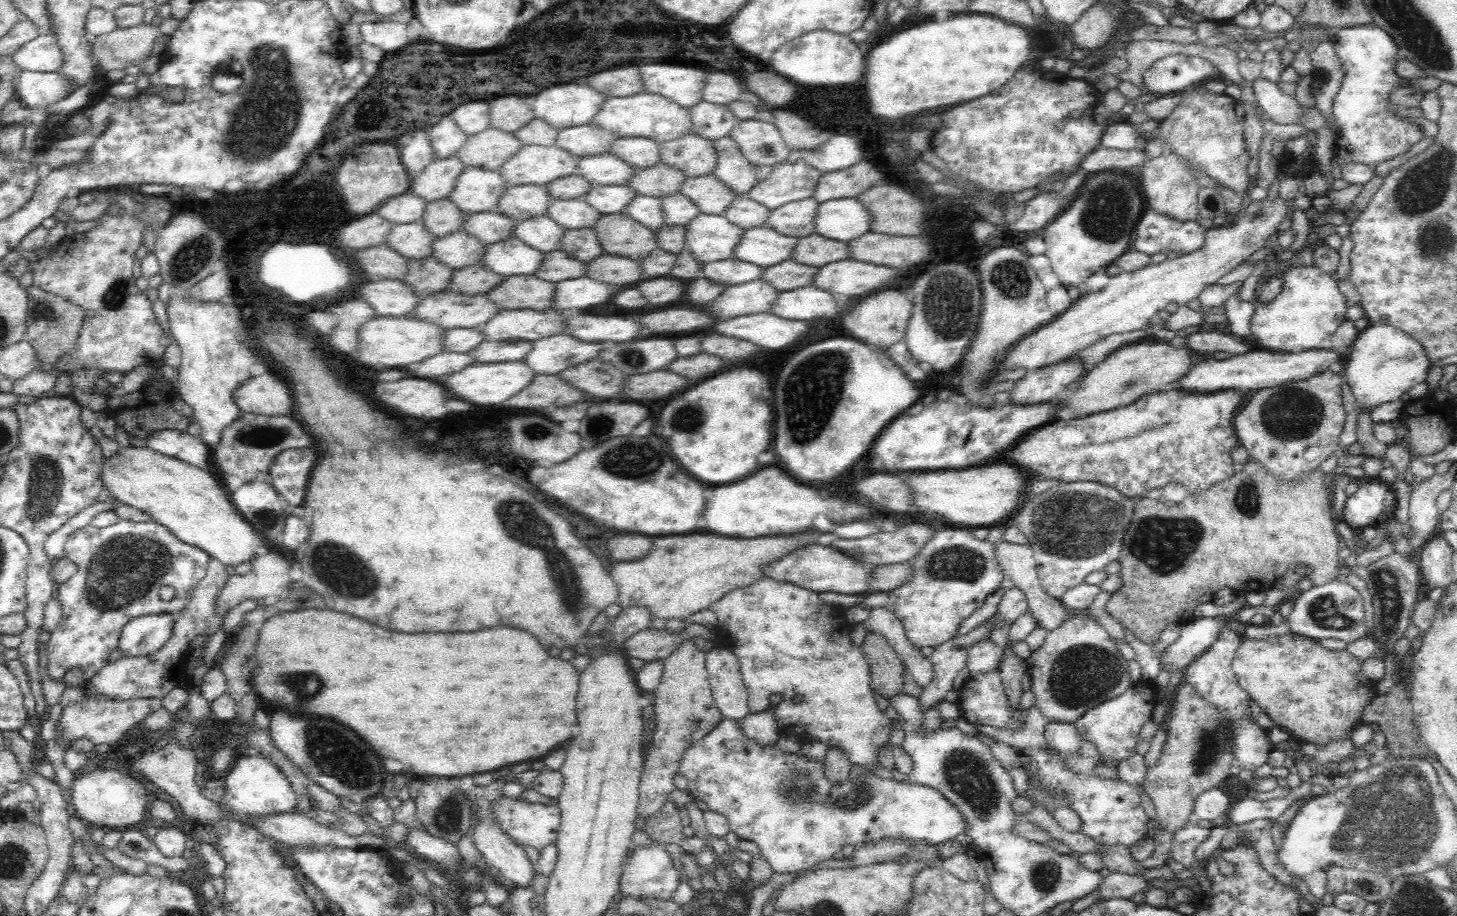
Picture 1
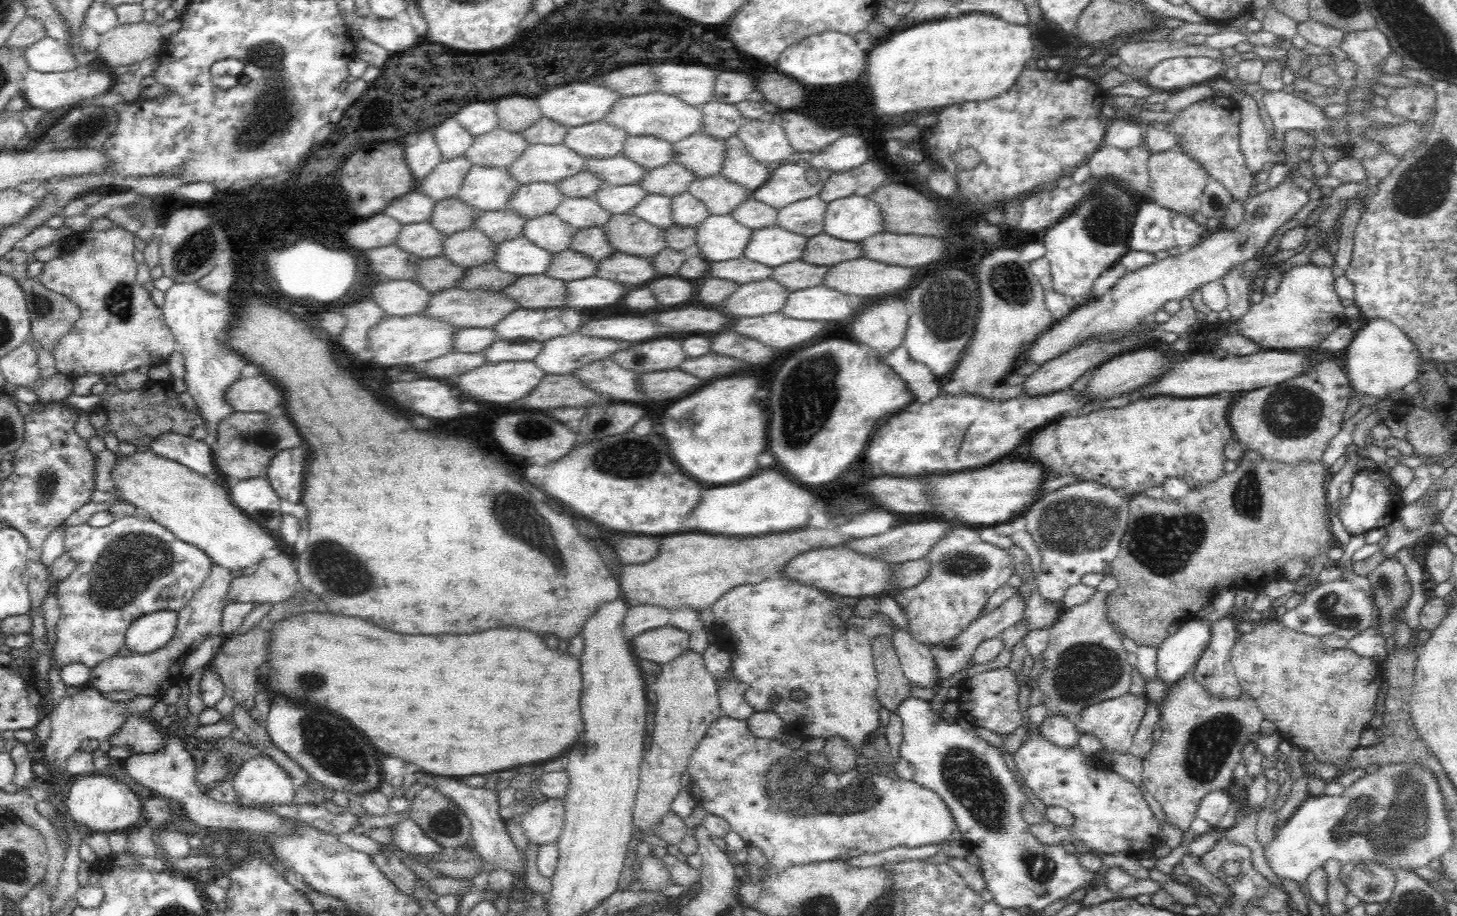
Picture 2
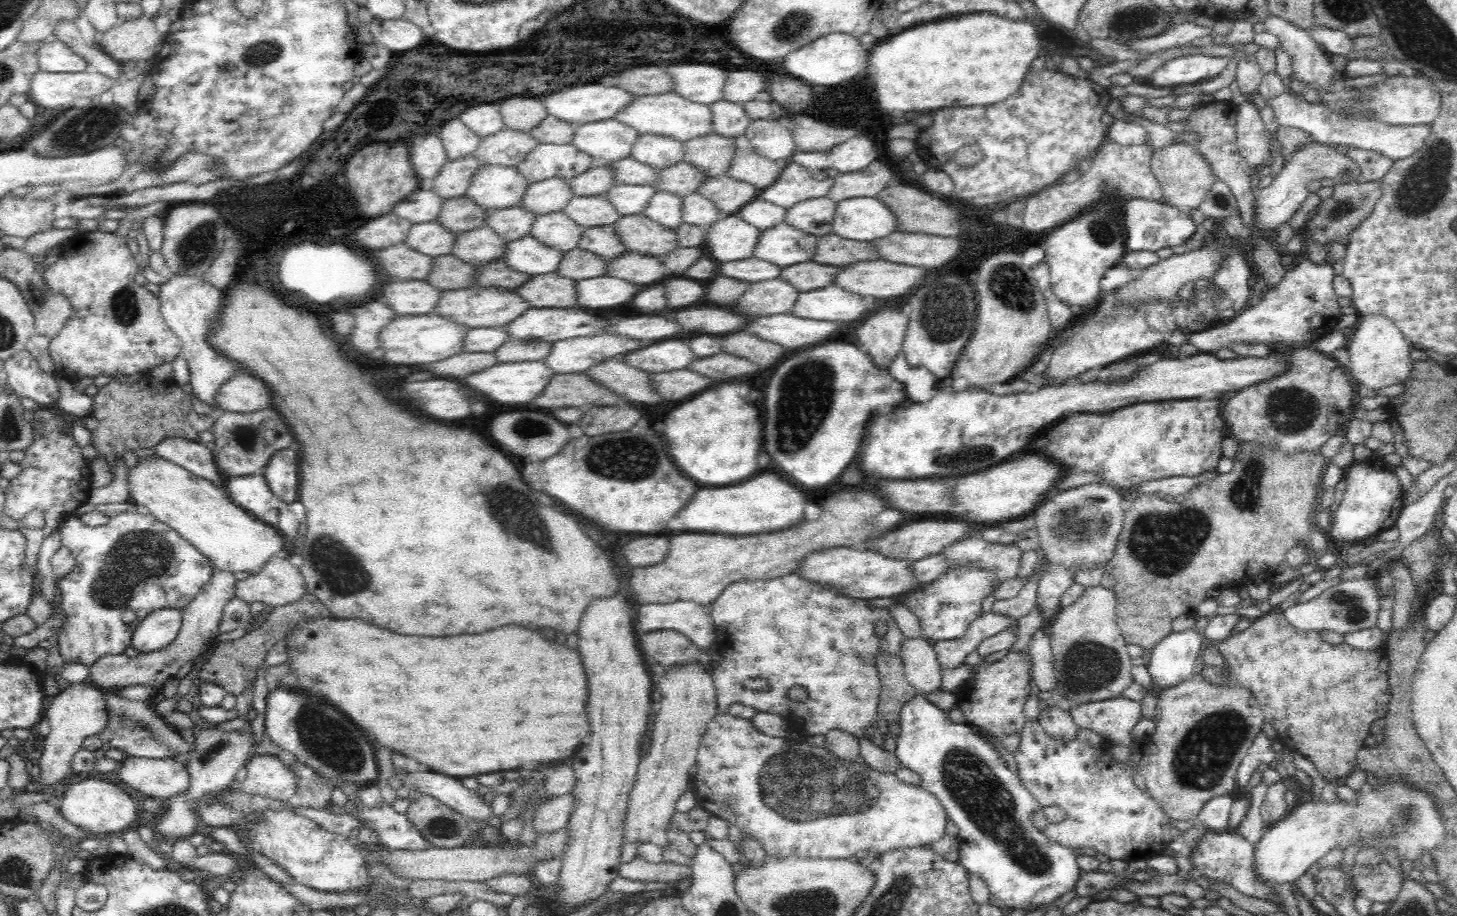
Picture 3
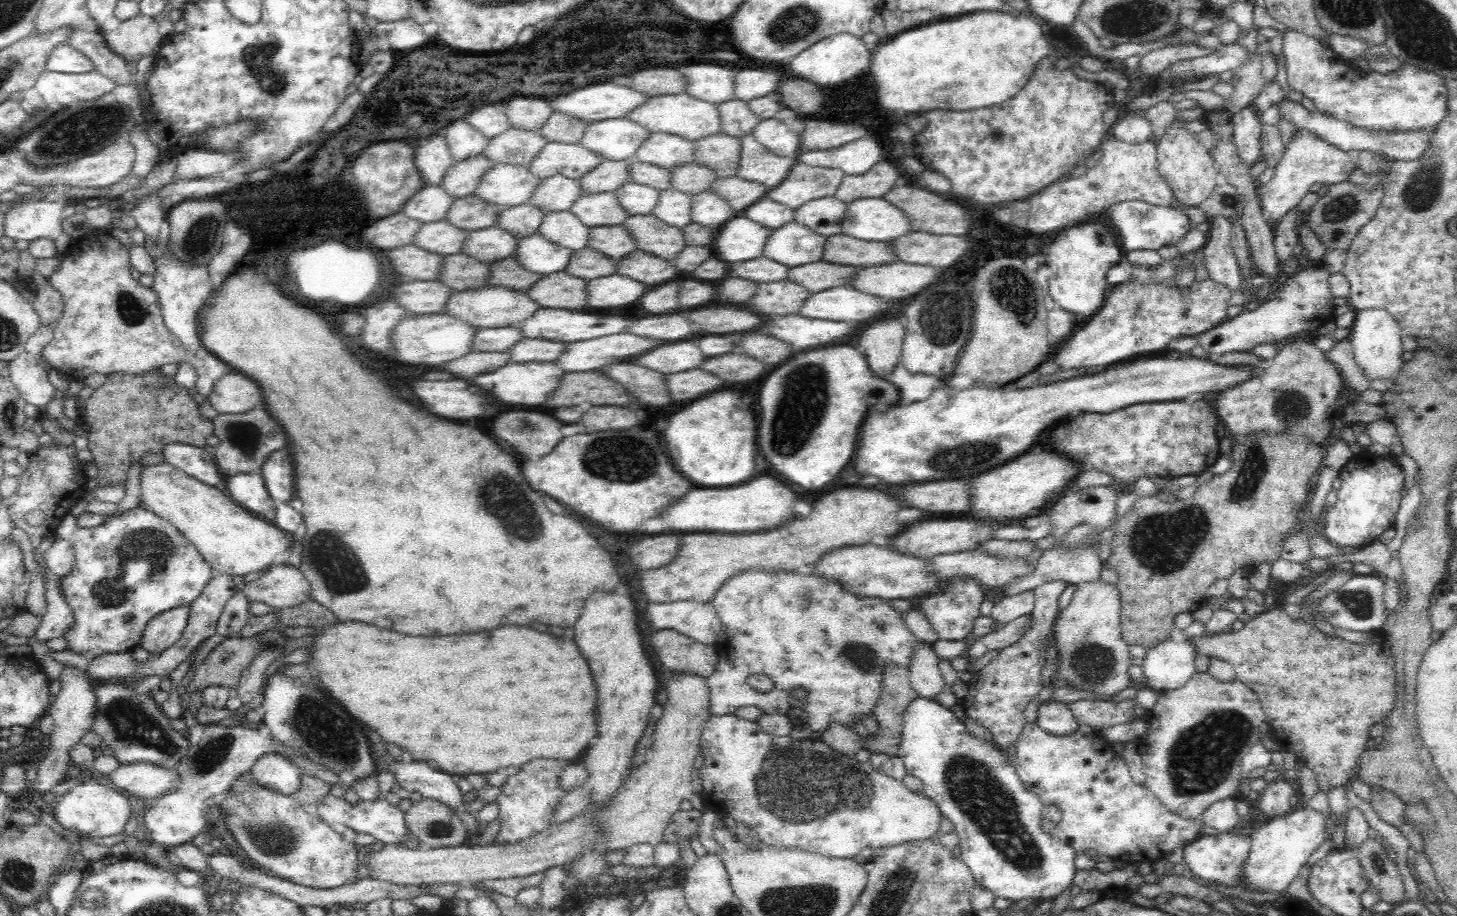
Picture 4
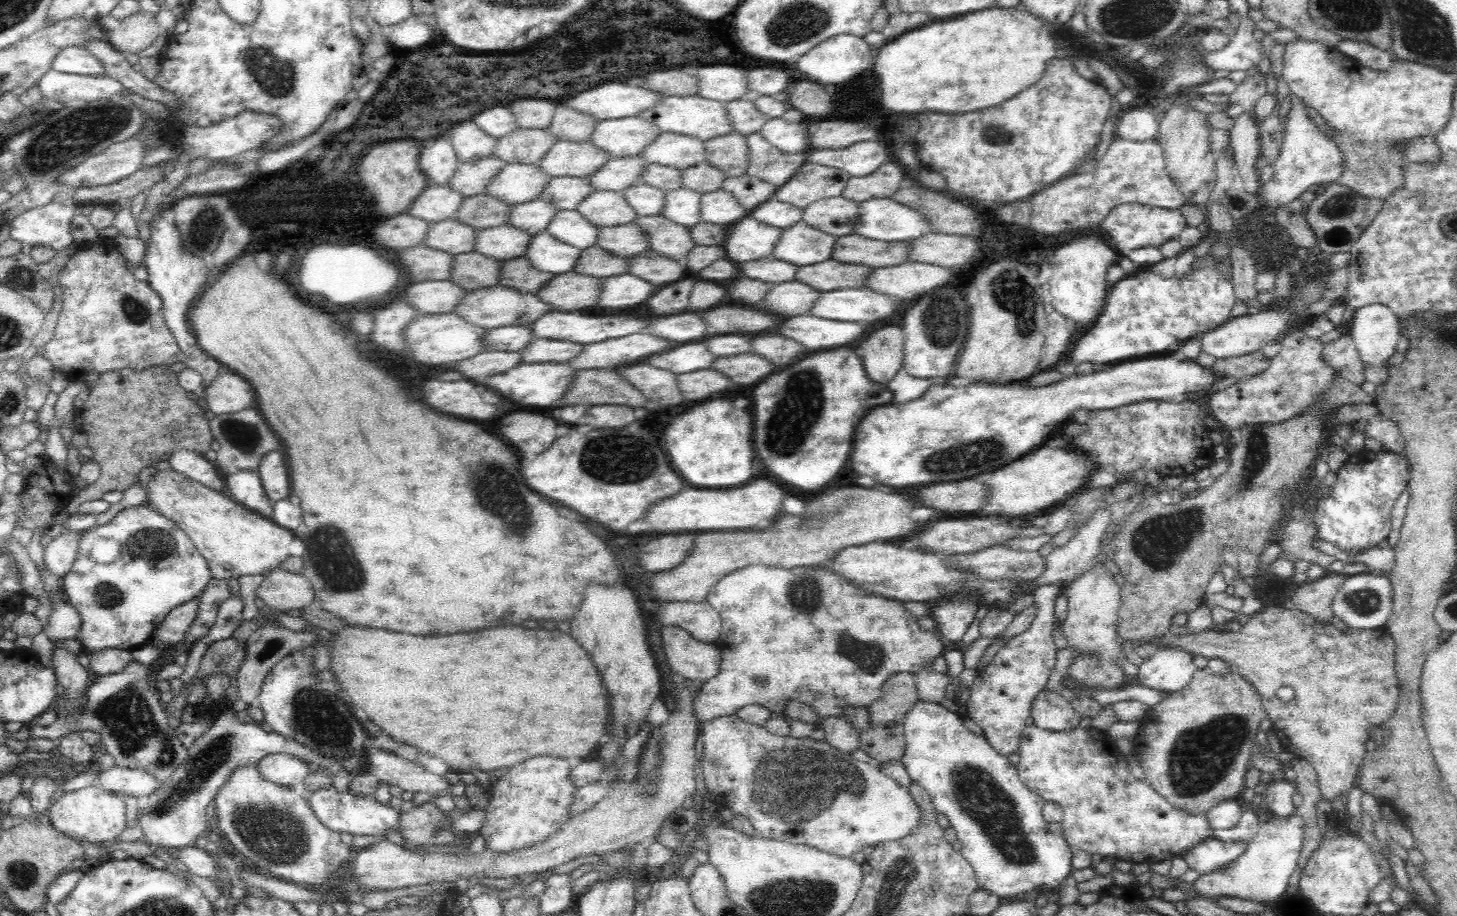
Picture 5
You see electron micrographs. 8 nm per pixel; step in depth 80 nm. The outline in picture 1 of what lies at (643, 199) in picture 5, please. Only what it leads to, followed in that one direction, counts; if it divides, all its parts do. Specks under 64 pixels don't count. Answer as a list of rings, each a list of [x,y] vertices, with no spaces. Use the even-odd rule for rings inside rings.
[[[591,186],[584,196],[601,215],[620,213],[637,195],[628,186]]]

